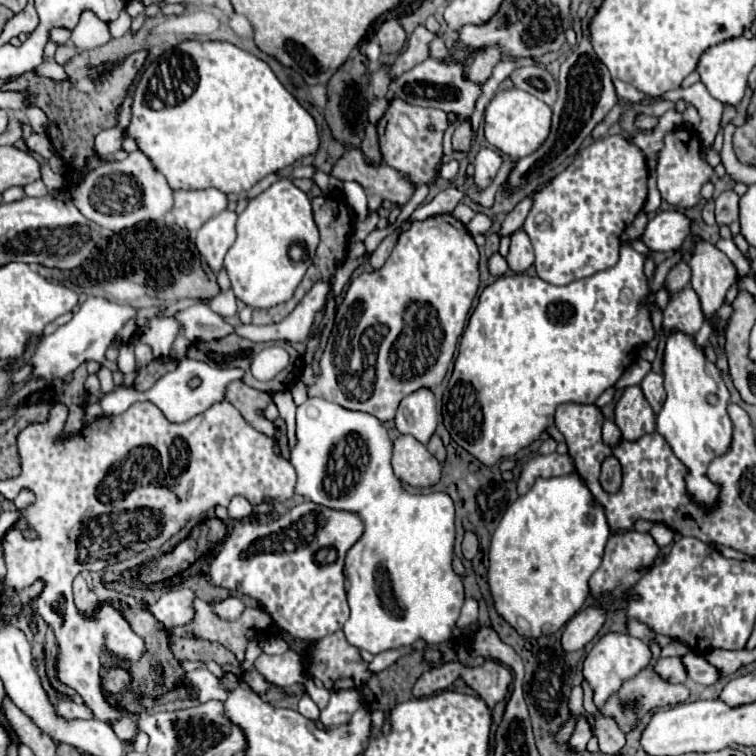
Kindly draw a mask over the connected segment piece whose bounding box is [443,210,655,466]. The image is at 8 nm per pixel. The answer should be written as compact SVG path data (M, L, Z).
M641 210L623 234L619 262L609 270L575 280L567 286L553 286L539 276L529 274L501 276L481 292L479 304L461 336L453 376L443 394L445 428L451 438L479 462L493 466L501 458L515 456L521 448L535 442L543 430L553 424L553 414L559 404L595 402L621 378L625 364L633 364L637 346L655 338L647 308L649 284L643 274L645 254L635 252L627 244L641 236L647 220L647 214Z

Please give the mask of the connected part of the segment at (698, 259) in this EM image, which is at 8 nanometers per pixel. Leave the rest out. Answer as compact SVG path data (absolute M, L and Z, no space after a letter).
M705 240L693 242L689 266L693 270L691 286L701 298L705 318L711 318L723 306L725 292L735 282L735 266L721 250Z

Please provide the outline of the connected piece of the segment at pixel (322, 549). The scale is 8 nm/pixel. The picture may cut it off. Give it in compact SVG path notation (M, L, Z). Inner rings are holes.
M305 500L293 506L281 518L267 524L261 524L257 520L237 522L217 548L207 570L207 578L213 586L237 590L245 596L259 600L271 614L275 624L285 632L289 632L293 638L315 642L341 630L349 618L343 566L345 566L345 552L361 538L361 534L363 534L363 522L359 520L357 514L331 510Z

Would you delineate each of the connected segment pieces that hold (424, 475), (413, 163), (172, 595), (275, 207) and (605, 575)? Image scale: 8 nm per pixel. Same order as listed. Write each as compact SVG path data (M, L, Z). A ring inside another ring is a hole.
M409 434L397 436L393 442L393 470L401 482L419 488L435 486L441 478L437 458Z
M401 100L389 102L385 116L377 124L383 162L393 166L401 174L409 174L415 186L435 182L433 170L443 156L441 142L443 142L445 128L447 128L447 116L443 110L419 108L419 106L411 106L407 102L401 102ZM427 126L435 126L435 132L429 132Z
M189 588L171 590L171 592L165 592L157 602L147 604L147 610L167 630L171 630L175 626L187 626L193 622L193 616L195 616L193 600L195 600L195 592Z
M281 178L255 196L237 218L237 240L225 256L225 270L231 288L251 308L273 308L287 302L305 276L319 242L311 202L305 192Z
M629 530L625 534L611 534L609 542L607 542L607 548L605 548L605 556L603 556L603 562L599 566L599 570L593 574L589 586L591 586L591 592L593 594L615 594L615 596L621 596L623 592L627 596L633 594L633 586L637 584L637 580L641 578L641 568L649 568L655 558L659 554L659 548L655 544L655 540L651 538L651 534L647 532L637 532L637 530Z

